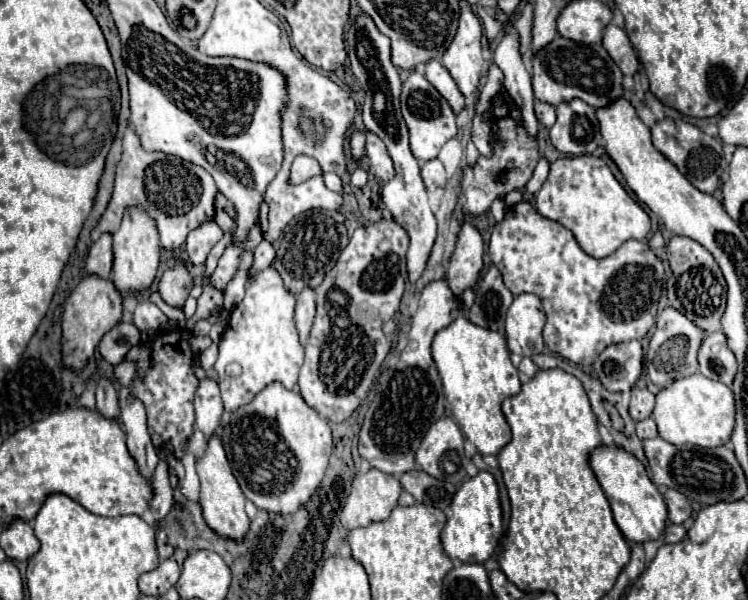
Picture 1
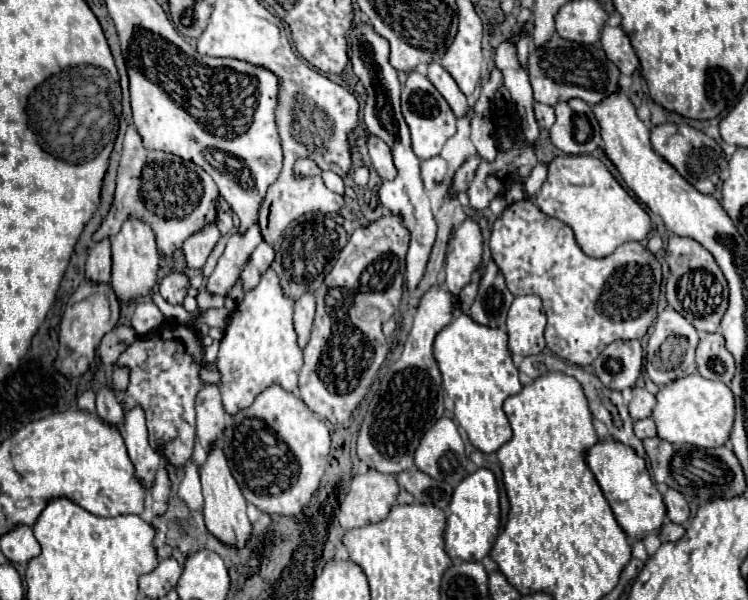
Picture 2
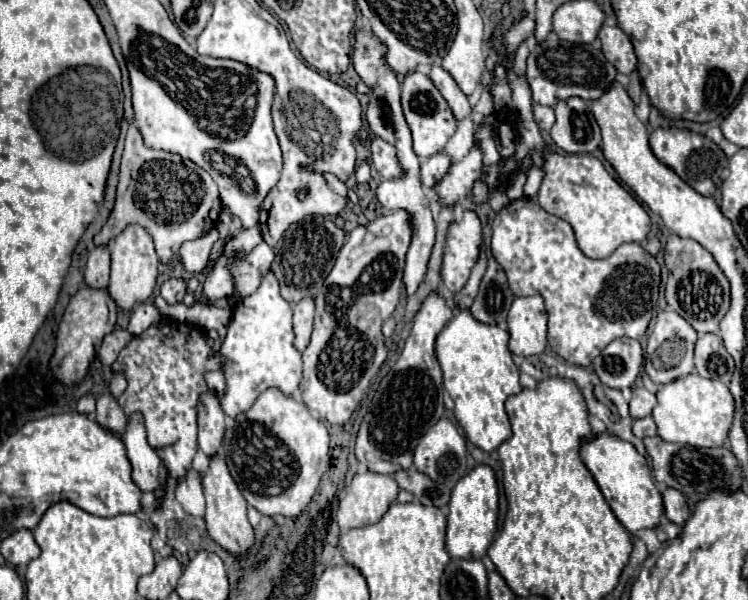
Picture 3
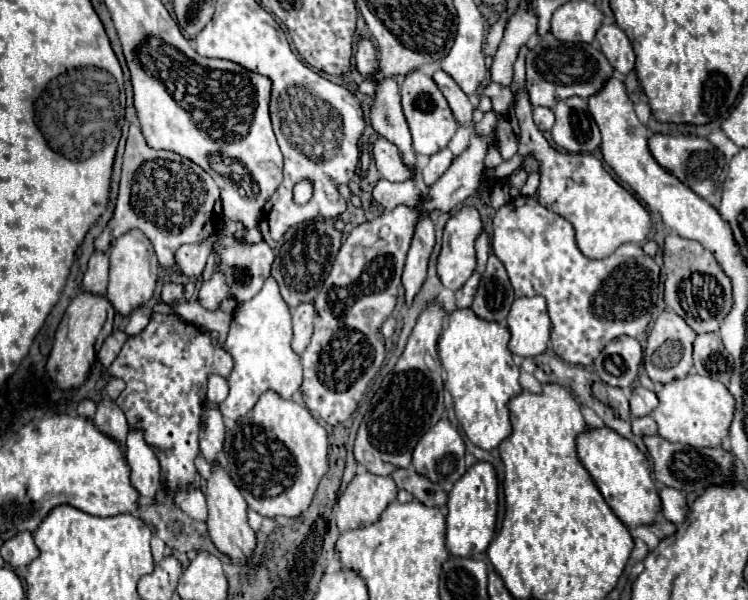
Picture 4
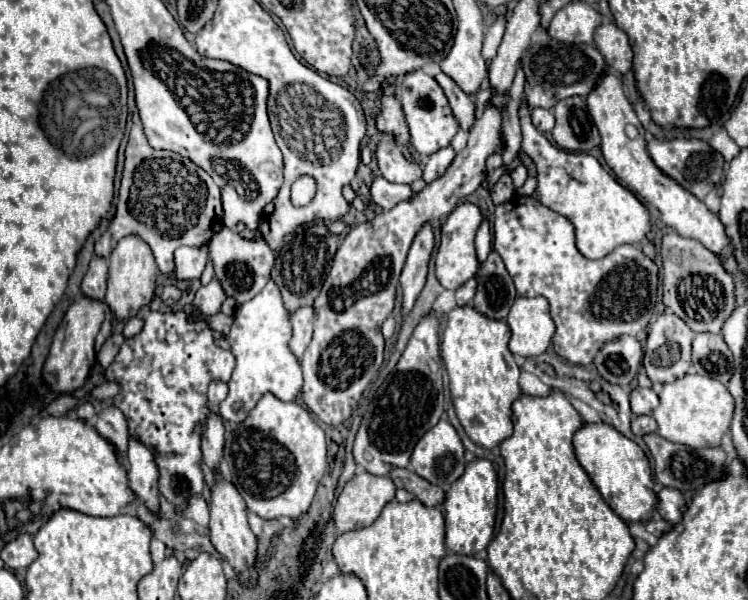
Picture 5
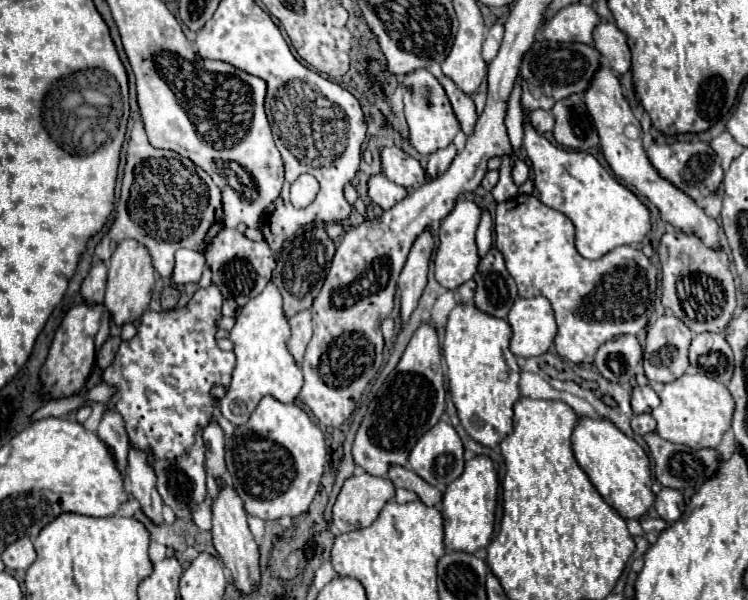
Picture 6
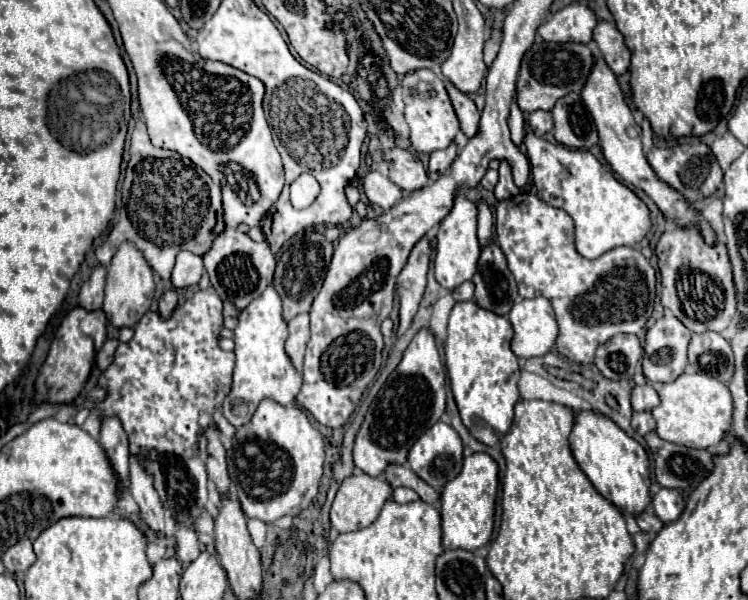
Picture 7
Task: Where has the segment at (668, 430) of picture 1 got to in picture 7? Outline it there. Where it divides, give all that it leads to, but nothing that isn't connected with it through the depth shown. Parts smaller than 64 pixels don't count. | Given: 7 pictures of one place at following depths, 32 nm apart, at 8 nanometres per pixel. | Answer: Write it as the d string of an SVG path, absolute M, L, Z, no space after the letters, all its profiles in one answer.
M684 372L674 382L662 384L658 394L662 402L652 410L652 416L658 424L656 432L662 440L690 448L714 448L732 426L732 396L726 384L718 382L716 378Z

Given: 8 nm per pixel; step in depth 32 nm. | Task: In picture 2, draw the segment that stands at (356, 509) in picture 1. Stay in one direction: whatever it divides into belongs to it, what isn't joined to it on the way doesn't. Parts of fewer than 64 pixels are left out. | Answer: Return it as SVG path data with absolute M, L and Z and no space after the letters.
M378 470L356 474L352 478L348 496L340 504L338 512L340 526L344 530L352 530L380 522L396 504L398 492L400 492L398 480L390 474L382 474Z

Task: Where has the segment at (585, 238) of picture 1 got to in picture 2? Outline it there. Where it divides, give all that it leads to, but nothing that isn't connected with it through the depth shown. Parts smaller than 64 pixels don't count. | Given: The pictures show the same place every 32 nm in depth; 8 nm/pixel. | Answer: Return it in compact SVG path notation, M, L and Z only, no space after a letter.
M558 156L548 164L548 178L536 194L536 206L550 218L556 218L574 230L578 246L592 258L610 256L620 244L646 240L650 216L630 198L630 194L608 172L602 160L586 156Z

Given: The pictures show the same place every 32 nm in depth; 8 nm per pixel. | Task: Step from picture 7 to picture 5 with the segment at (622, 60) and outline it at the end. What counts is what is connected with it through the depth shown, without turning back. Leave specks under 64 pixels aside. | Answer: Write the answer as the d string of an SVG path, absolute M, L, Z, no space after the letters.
M602 24L594 32L594 42L610 68L626 74L632 68L632 48L628 36L616 24Z

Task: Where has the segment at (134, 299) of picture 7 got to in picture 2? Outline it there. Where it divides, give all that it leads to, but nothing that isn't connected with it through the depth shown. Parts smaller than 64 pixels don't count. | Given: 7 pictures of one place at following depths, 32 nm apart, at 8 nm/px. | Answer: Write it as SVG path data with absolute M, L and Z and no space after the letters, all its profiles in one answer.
M128 218L120 232L112 236L112 288L120 302L130 302L138 296L146 296L152 286L156 284L158 274L158 248L156 248L156 234L150 230L150 224L142 218Z

